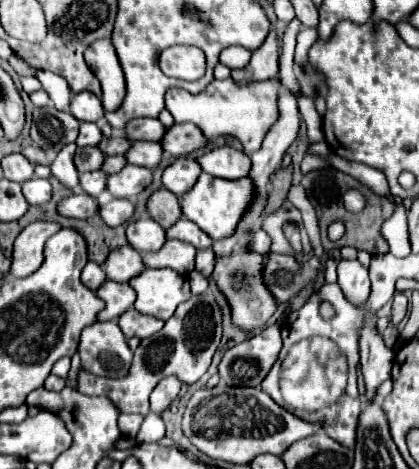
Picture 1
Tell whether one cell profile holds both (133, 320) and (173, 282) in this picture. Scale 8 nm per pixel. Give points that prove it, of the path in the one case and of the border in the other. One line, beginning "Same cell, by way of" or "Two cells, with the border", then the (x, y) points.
Two cells, with the border (133, 308), (136, 308), (138, 311), (140, 311), (140, 313), (145, 313), (146, 315), (157, 317), (158, 319), (161, 319), (165, 322)

